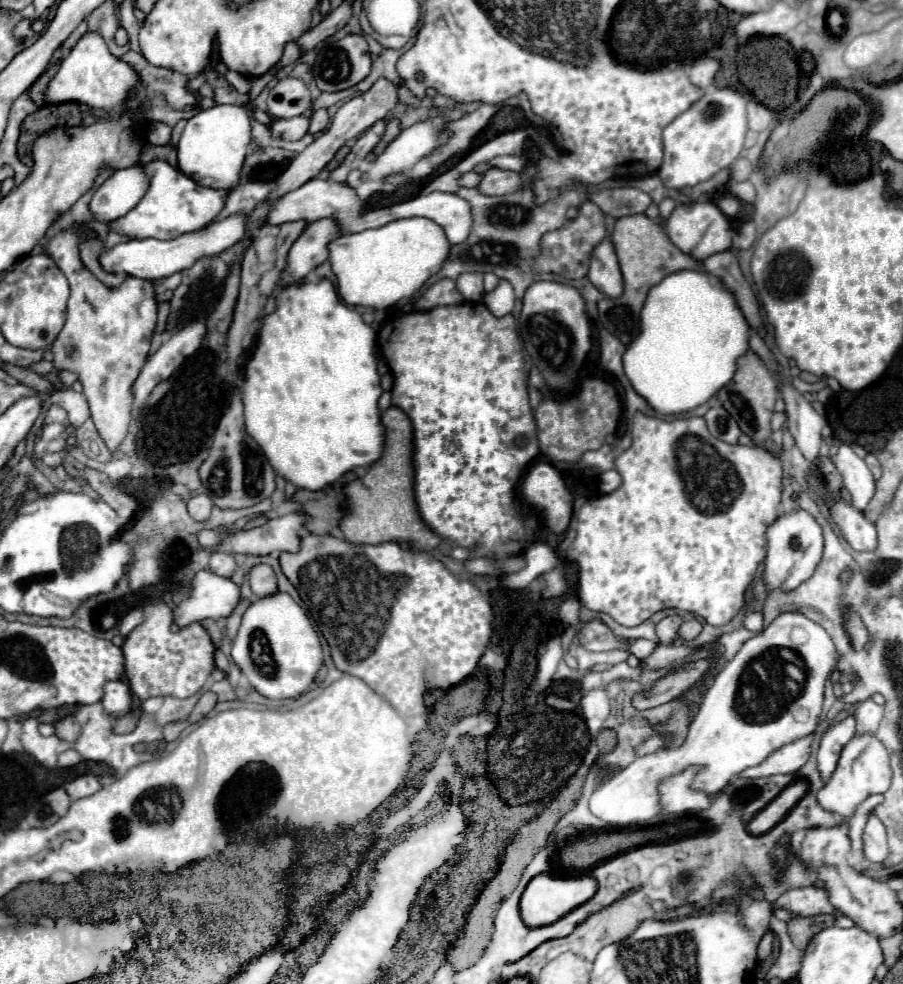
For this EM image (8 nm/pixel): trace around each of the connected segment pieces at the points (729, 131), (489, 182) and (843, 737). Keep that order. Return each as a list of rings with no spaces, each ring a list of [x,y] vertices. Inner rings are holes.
[[[716,89],[714,93],[706,93],[662,131],[664,159],[658,169],[658,177],[668,189],[678,189],[678,191],[708,181],[718,171],[728,169],[740,157],[740,151],[744,147],[744,137],[746,137],[744,97],[732,89]],[[708,105],[716,105],[720,113],[716,117],[708,117],[706,115]]]
[[[488,169],[482,173],[482,181],[478,183],[480,193],[484,195],[508,195],[522,187],[522,179],[514,171],[502,171],[502,169]]]
[[[852,715],[832,725],[824,733],[820,741],[820,749],[818,749],[818,771],[820,771],[822,781],[828,781],[832,777],[832,773],[836,771],[838,759],[840,759],[840,751],[854,737],[854,733],[856,733],[856,721]]]

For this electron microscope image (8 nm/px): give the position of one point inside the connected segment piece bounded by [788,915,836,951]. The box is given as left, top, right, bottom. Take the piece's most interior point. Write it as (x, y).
(802, 929)

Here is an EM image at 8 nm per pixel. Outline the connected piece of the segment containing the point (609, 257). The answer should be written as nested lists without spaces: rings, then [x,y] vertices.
[[[602,241],[594,247],[590,255],[590,269],[588,269],[590,283],[602,291],[606,297],[618,297],[624,289],[622,273],[618,267],[618,259],[610,241]]]

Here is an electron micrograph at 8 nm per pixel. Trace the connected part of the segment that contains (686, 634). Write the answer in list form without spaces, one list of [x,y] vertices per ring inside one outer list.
[[[690,619],[690,621],[684,621],[678,629],[678,637],[684,639],[684,641],[694,641],[702,631],[702,623],[698,619]]]

